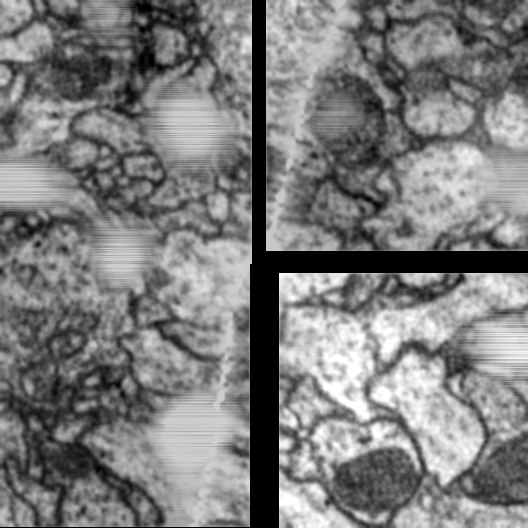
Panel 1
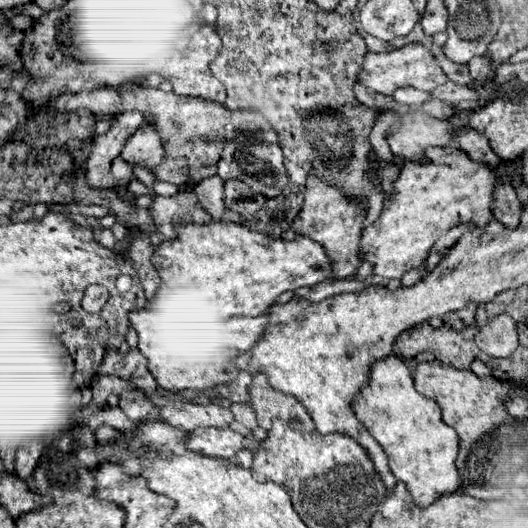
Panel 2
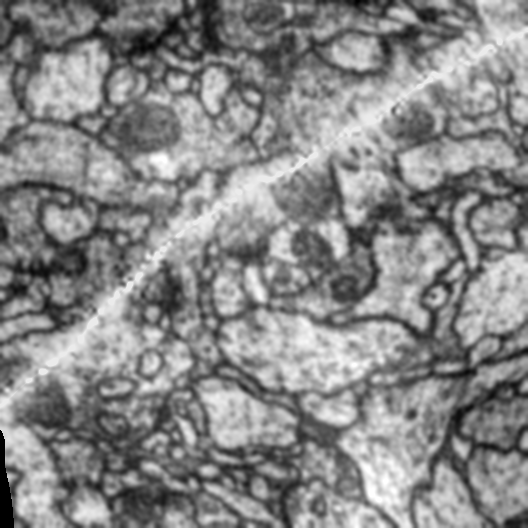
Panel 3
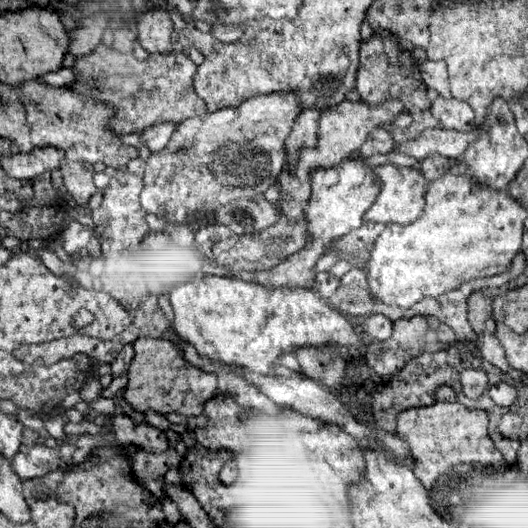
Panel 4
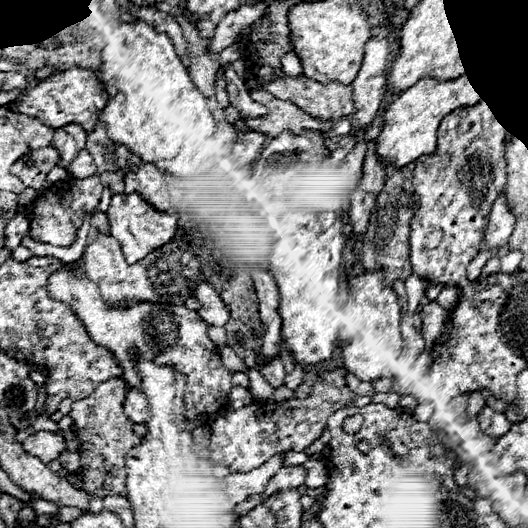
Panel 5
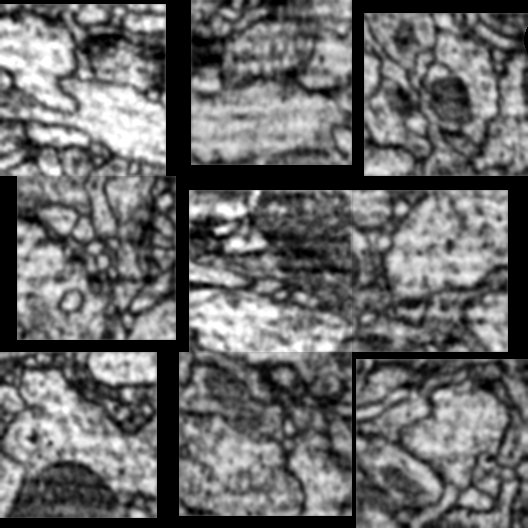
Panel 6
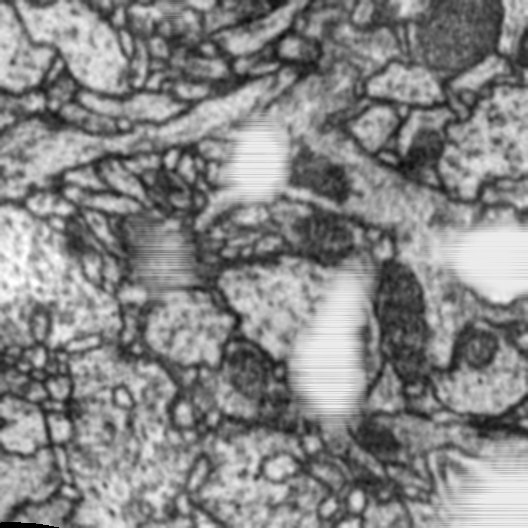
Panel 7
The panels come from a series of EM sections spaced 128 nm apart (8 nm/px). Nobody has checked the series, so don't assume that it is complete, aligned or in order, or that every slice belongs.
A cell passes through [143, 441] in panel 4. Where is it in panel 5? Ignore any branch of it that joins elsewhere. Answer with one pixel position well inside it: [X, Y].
[412, 343]

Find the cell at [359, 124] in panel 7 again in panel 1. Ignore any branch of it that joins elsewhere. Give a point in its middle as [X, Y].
[431, 112]

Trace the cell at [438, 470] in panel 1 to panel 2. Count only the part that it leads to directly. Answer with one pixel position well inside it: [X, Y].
[421, 449]

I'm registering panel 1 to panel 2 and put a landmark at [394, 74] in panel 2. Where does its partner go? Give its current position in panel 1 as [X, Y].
[412, 50]

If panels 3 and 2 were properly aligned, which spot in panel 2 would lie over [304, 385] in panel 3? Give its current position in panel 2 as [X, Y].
[246, 308]

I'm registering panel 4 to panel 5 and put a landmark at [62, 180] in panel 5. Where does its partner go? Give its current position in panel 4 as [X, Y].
[421, 102]

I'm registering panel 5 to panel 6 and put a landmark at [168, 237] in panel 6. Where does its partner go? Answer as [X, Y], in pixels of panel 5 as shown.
[272, 376]

